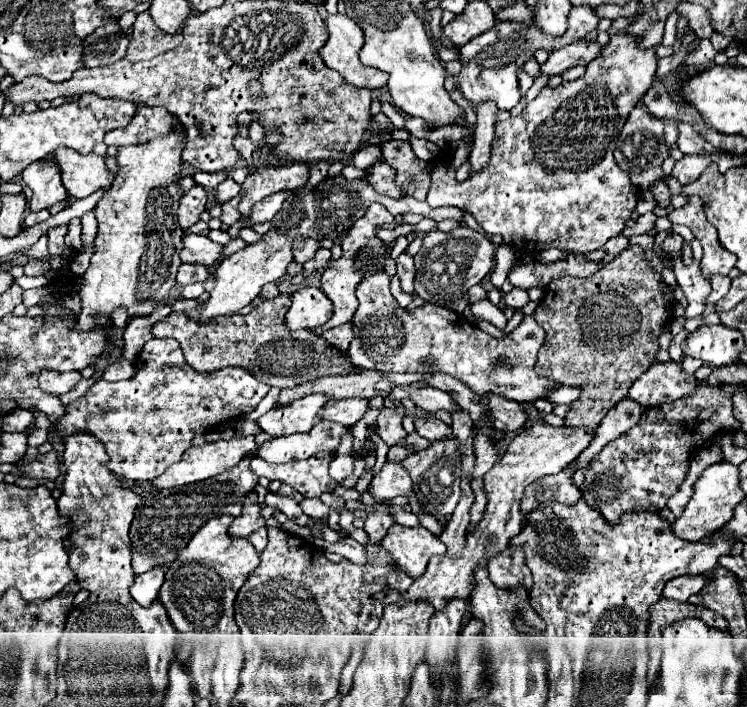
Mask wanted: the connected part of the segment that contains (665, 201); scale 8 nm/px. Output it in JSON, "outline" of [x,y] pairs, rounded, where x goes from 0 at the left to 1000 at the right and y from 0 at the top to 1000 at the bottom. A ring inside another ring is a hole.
{"outline":[[[890,255],[877,257],[874,266],[871,266],[871,272],[874,272],[874,277],[877,277],[877,283],[880,283],[880,289],[882,289],[885,294],[896,294],[896,283],[898,283],[898,277],[896,277],[896,266],[893,266]]]}

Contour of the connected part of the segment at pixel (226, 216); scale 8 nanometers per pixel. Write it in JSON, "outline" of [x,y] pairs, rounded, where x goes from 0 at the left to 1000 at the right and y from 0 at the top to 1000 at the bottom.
{"outline":[[[317,277],[317,280],[312,280],[312,283],[307,283],[307,286],[301,286],[299,291],[296,291],[296,306],[293,306],[293,311],[299,314],[299,317],[304,317],[304,320],[309,320],[309,317],[315,317],[320,308],[323,308],[323,303],[320,303],[320,297],[317,297],[317,289],[320,289],[320,280],[323,277]]]}

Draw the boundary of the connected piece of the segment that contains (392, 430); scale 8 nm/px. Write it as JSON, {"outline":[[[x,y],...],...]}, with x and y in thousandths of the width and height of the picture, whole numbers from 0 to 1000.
{"outline":[[[515,577],[515,580],[510,580],[510,586],[505,591],[505,600],[507,600],[505,614],[521,631],[537,625],[545,617],[545,611],[539,605],[539,580],[534,580],[534,577],[526,577],[526,580]]]}

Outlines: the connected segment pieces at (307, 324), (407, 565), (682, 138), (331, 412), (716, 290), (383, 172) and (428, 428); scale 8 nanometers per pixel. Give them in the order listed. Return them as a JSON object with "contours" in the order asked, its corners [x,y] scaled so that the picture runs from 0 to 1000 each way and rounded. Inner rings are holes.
{"contours":[[[[406,405],[390,421],[392,430],[382,447],[382,461],[387,467],[419,467],[424,461],[432,461],[443,450],[443,424],[438,424],[430,407]]],[[[534,741],[521,747],[518,758],[510,764],[510,772],[523,781],[529,795],[553,818],[561,818],[569,809],[577,786],[593,784],[598,778],[596,769],[572,747],[542,747]]],[[[906,173],[909,195],[906,195],[906,209],[914,218],[960,218],[963,212],[954,209],[949,201],[944,201],[925,175],[920,173]]],[[[467,563],[467,566],[438,566],[438,571],[430,580],[432,594],[454,597],[459,603],[473,603],[486,591],[486,586],[494,580],[489,563]]],[[[954,390],[954,393],[952,393],[952,405],[954,405],[954,413],[952,413],[952,419],[946,421],[946,430],[957,430],[960,424],[965,424],[965,421],[976,413],[979,396],[976,396],[973,390]]],[[[502,232],[502,235],[494,235],[497,246],[489,249],[491,255],[497,255],[497,263],[505,266],[505,272],[510,274],[518,274],[523,280],[539,280],[542,272],[529,260],[529,240],[521,235],[521,232]]],[[[558,591],[558,594],[556,594],[556,608],[558,608],[566,620],[572,620],[572,622],[577,622],[577,625],[606,617],[606,614],[604,614],[604,603],[593,600],[593,597],[585,594],[585,591]]]]}

